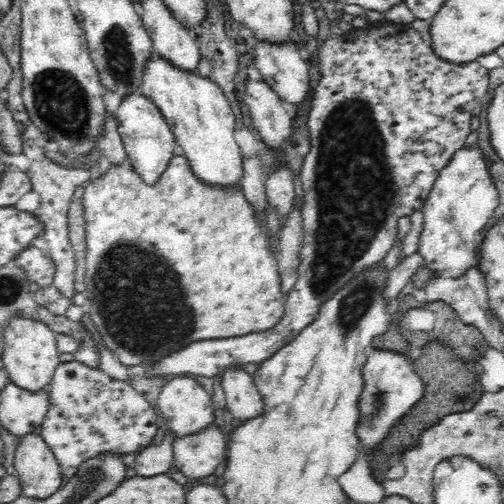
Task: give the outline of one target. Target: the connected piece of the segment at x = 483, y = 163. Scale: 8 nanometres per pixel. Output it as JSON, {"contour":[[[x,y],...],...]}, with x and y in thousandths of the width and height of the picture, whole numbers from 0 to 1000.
{"contour":[[[946,282],[911,294],[871,345],[851,399],[837,413],[841,456],[833,464],[831,494],[845,510],[845,528],[861,534],[867,544],[897,548],[917,546],[940,528],[948,520],[948,468],[976,440],[994,405],[994,385],[980,363],[960,292]]]}

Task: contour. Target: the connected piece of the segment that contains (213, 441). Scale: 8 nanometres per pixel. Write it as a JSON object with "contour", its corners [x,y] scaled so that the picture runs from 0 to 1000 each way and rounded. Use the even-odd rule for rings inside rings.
{"contour":[[[413,841],[397,857],[355,865],[343,881],[347,923],[377,948],[423,940],[450,909],[452,865],[433,841]]]}

